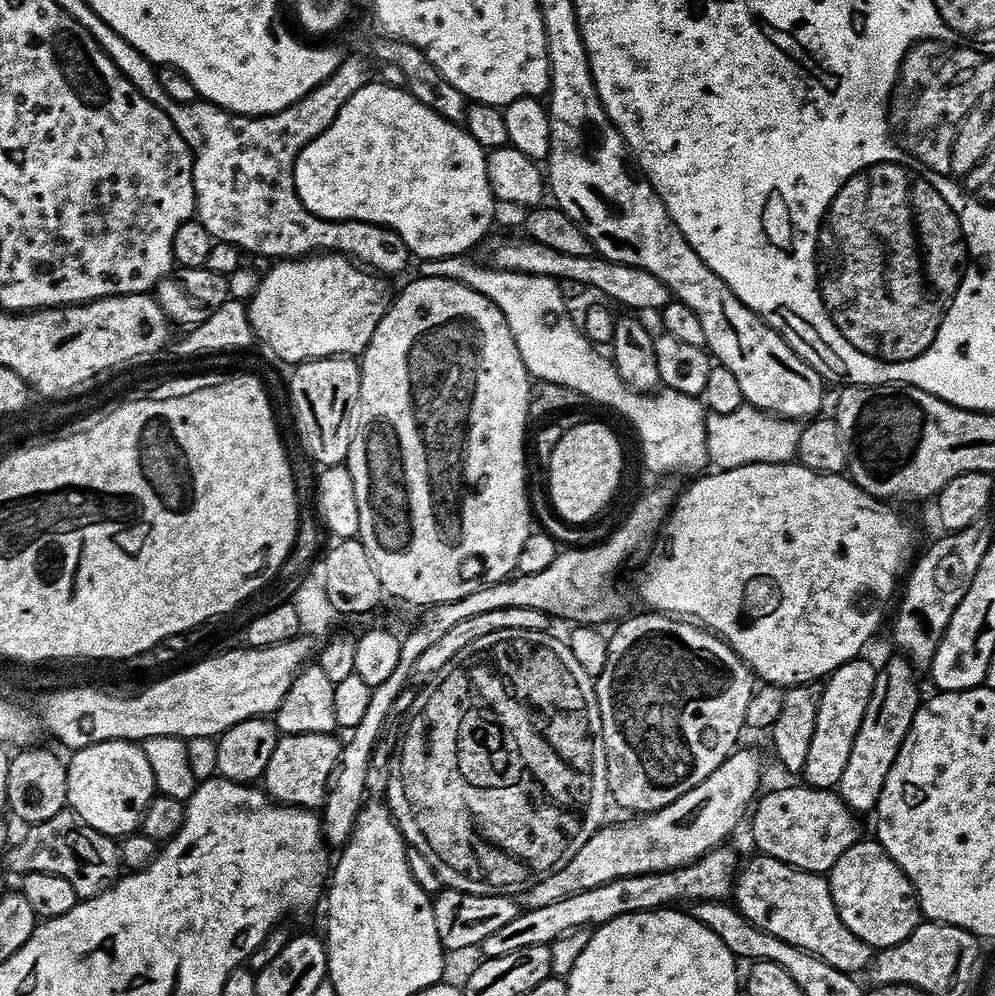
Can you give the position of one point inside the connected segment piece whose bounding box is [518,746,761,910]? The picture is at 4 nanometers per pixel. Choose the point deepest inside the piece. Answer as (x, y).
(676, 834)

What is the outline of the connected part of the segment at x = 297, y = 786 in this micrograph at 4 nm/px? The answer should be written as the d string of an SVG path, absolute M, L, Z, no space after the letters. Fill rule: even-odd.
M332 732L281 735L274 746L274 754L270 754L270 762L266 762L262 777L263 791L278 804L319 809L328 793L328 782L340 753L341 741L334 737Z

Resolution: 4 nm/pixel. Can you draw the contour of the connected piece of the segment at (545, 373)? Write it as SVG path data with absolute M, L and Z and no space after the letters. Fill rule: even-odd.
M467 255L445 256L442 261L443 275L450 280L457 280L474 290L478 290L506 318L510 326L510 334L514 334L514 342L518 346L518 354L522 354L522 362L526 366L529 377L546 382L558 382L570 390L578 390L585 401L593 400L596 404L605 404L613 408L620 416L625 416L632 423L636 436L640 439L640 452L644 455L644 464L652 472L692 472L701 471L703 464L709 463L706 450L706 408L697 397L675 392L673 388L664 388L655 394L641 394L628 388L626 382L619 377L618 370L607 355L604 356L599 347L593 344L583 331L572 321L568 308L564 305L564 292L559 283L551 276L531 276L521 272L502 272L478 264L471 264Z

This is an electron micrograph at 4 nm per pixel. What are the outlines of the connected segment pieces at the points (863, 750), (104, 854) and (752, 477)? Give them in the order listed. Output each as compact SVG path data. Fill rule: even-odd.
M892 654L884 665L879 665L870 702L866 702L866 714L862 714L862 726L854 734L854 746L850 746L850 758L846 758L846 770L842 770L838 785L838 794L857 814L875 809L886 774L890 774L890 766L894 766L898 750L910 730L910 722L914 722L914 714L920 709L922 695L916 679L916 669L899 654Z
M71 810L54 814L41 824L33 824L20 841L13 843L3 853L8 868L17 874L25 872L49 872L66 878L74 886L80 900L97 896L104 888L110 887L121 875L120 850L117 841L111 836L103 836L94 826L86 826L82 818Z
M799 462L747 464L737 468L712 470L709 476L704 475L697 475L693 479L697 480L681 496L679 493L675 497L666 521L668 533L664 536L664 552L658 553L645 566L644 574L640 578L643 607L677 618L691 618L709 632L715 632L748 663L748 667L763 683L779 684L783 689L823 681L831 676L838 666L857 659L863 653L860 651L867 646L868 639L880 628L880 619L883 618L884 612L876 604L884 604L892 595L892 599L897 595L902 573L913 559L911 526L888 505L891 503L866 494L847 475L815 472ZM856 599L873 600L876 604L863 608L862 605L856 604Z

